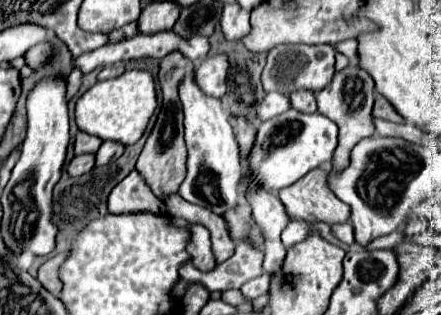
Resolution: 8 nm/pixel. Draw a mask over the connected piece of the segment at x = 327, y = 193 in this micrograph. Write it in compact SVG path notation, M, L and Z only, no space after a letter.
M315 168L305 178L295 182L289 188L279 190L279 200L285 204L285 212L291 220L307 220L307 222L327 222L327 224L339 224L349 220L349 206L341 202L331 188L327 186L327 170Z

